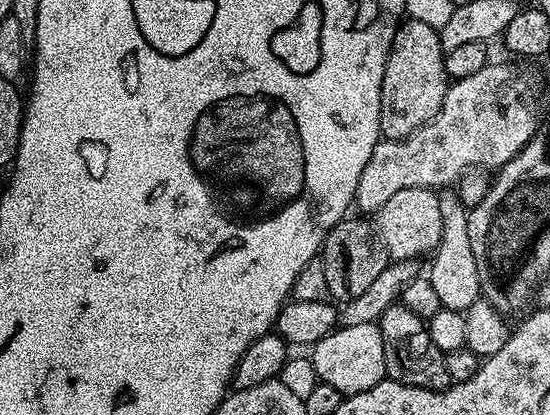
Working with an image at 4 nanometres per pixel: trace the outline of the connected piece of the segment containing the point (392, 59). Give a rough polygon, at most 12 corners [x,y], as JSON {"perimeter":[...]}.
{"perimeter":[[406,18],[383,69],[381,134],[406,139],[451,80],[438,28]]}

